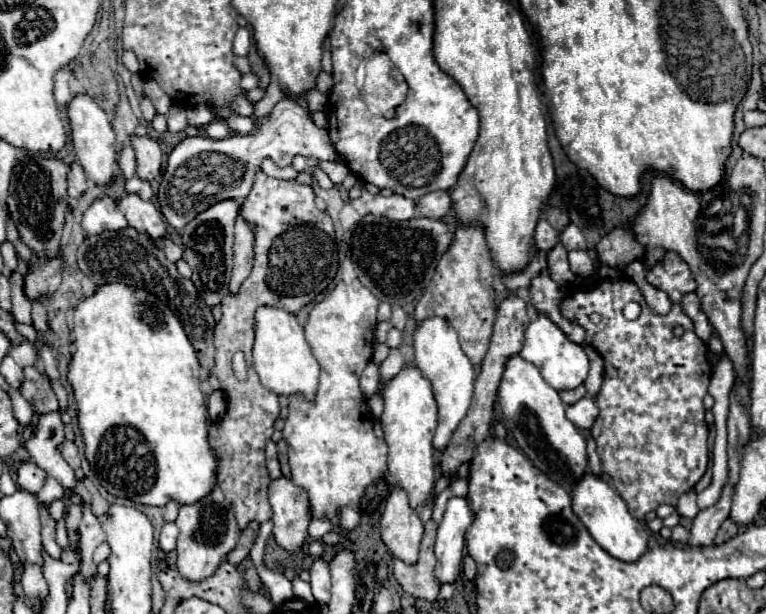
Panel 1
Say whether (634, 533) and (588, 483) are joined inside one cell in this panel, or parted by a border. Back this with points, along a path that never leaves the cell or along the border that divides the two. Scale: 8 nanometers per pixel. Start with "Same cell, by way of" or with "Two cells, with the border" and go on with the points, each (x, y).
Same cell, by way of (595, 487)

